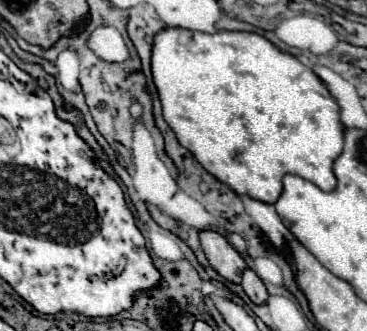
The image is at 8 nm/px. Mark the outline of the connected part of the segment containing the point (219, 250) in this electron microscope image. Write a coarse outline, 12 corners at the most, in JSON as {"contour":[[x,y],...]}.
{"contour":[[216,231],[200,241],[210,267],[226,281],[242,283],[246,263]]}

